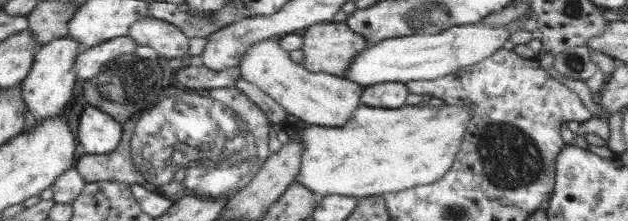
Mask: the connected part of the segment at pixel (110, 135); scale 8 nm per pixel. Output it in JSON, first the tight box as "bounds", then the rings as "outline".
{"bounds":[79,104,123,155],"outline":[[[88,104],[79,120],[79,143],[89,155],[110,154],[118,150],[123,137],[121,123]]]}

